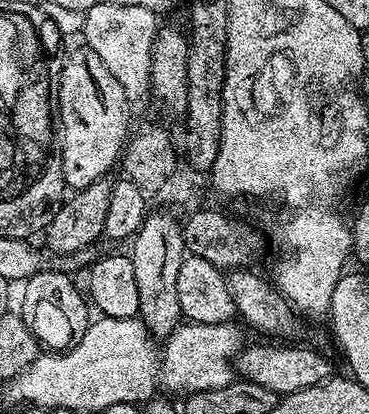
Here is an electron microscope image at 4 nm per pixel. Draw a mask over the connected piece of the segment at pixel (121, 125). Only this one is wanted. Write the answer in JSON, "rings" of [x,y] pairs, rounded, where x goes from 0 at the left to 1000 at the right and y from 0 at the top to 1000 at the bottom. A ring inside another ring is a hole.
{"rings":[[[225,106],[173,145],[160,198],[154,188],[154,370],[171,437],[195,461],[241,454],[325,384],[350,331],[344,256],[339,213],[317,203],[263,126]]]}

